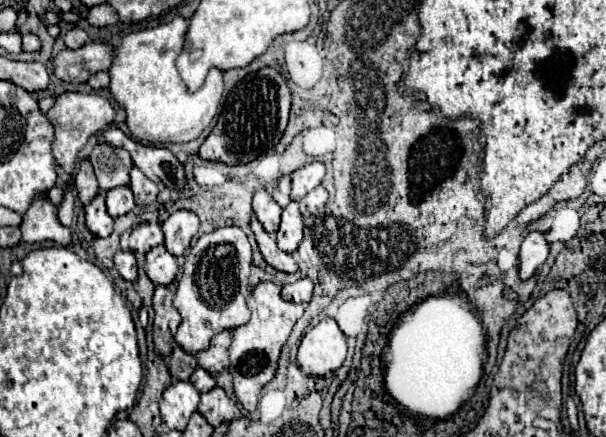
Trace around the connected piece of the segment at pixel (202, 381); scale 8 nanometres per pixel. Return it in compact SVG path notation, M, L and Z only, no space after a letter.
M196 368L194 370L194 374L190 376L190 382L196 386L196 390L198 392L208 392L208 390L212 390L214 386L216 386L216 378L212 376L212 374L208 374L204 368Z

